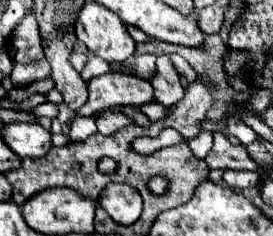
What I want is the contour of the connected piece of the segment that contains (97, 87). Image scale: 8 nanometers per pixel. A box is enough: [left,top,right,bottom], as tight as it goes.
[76,73,153,117]

